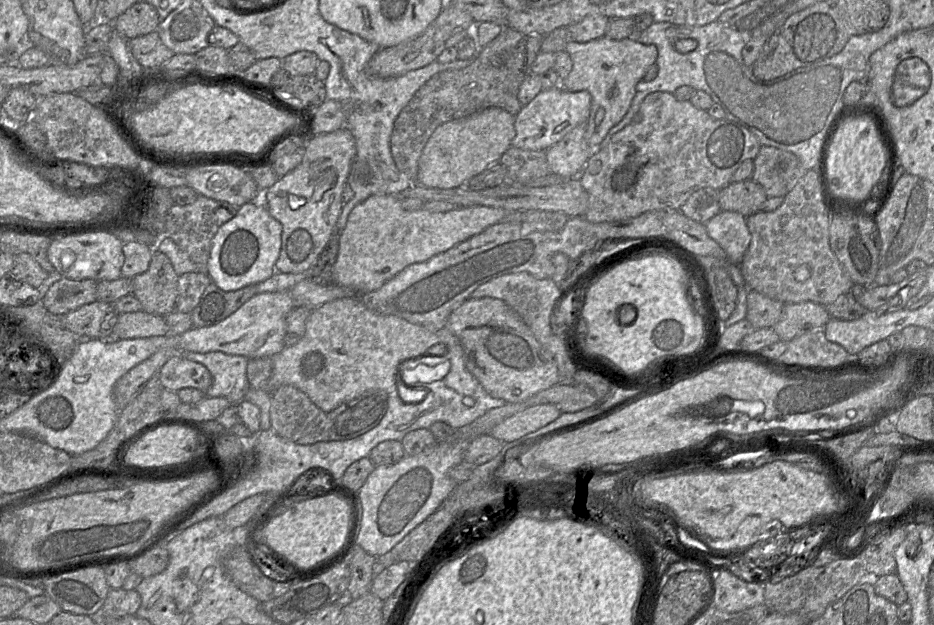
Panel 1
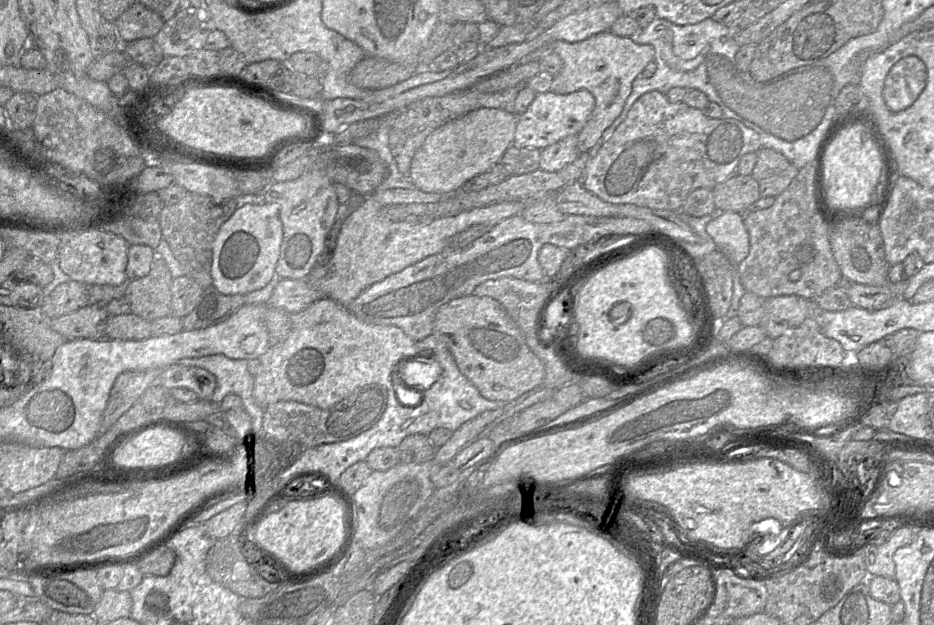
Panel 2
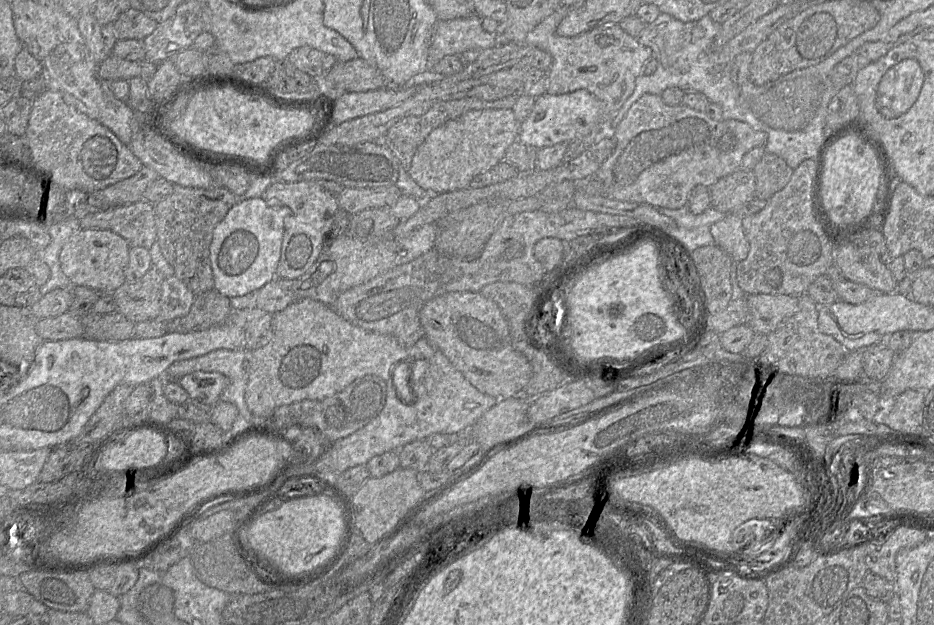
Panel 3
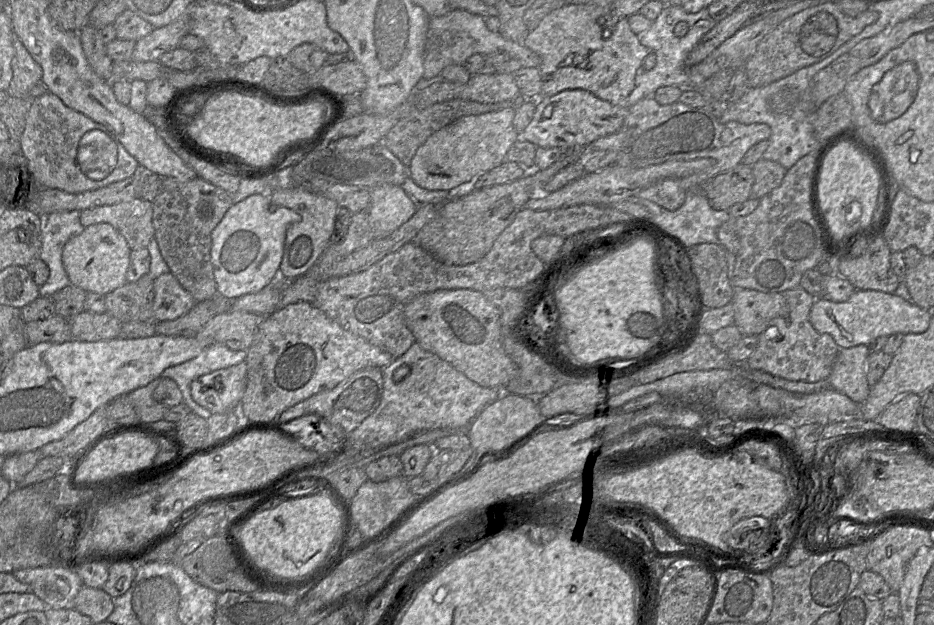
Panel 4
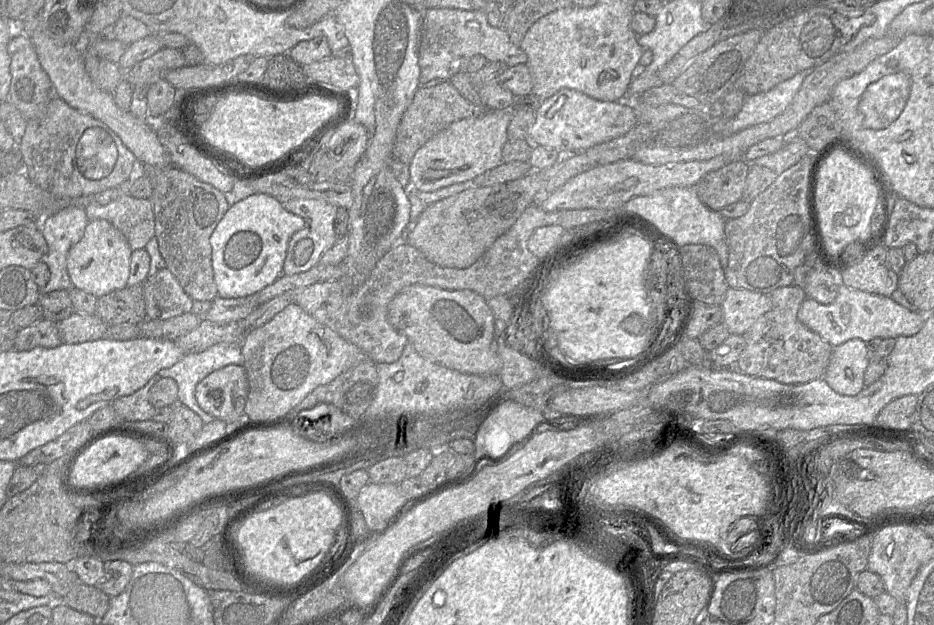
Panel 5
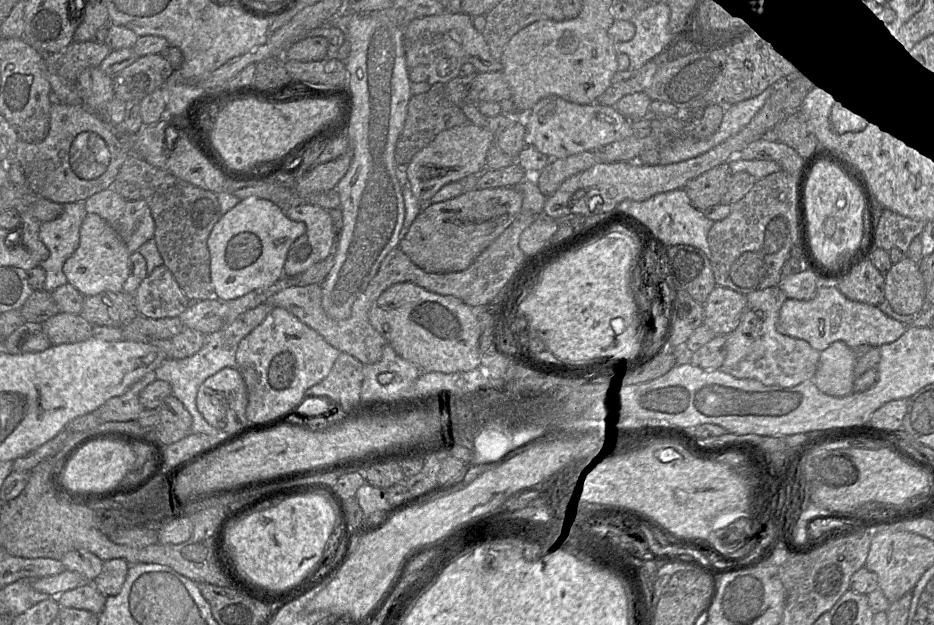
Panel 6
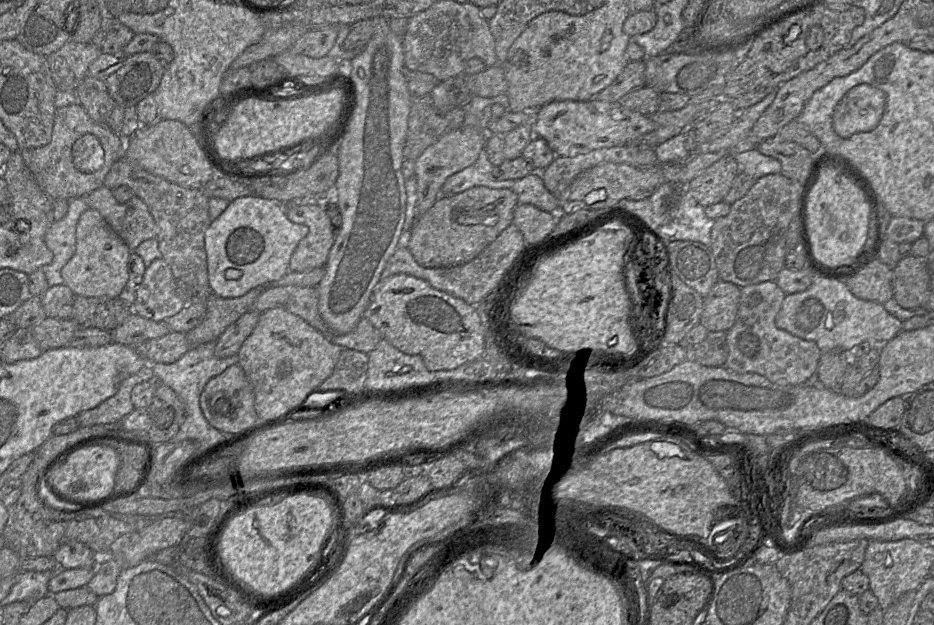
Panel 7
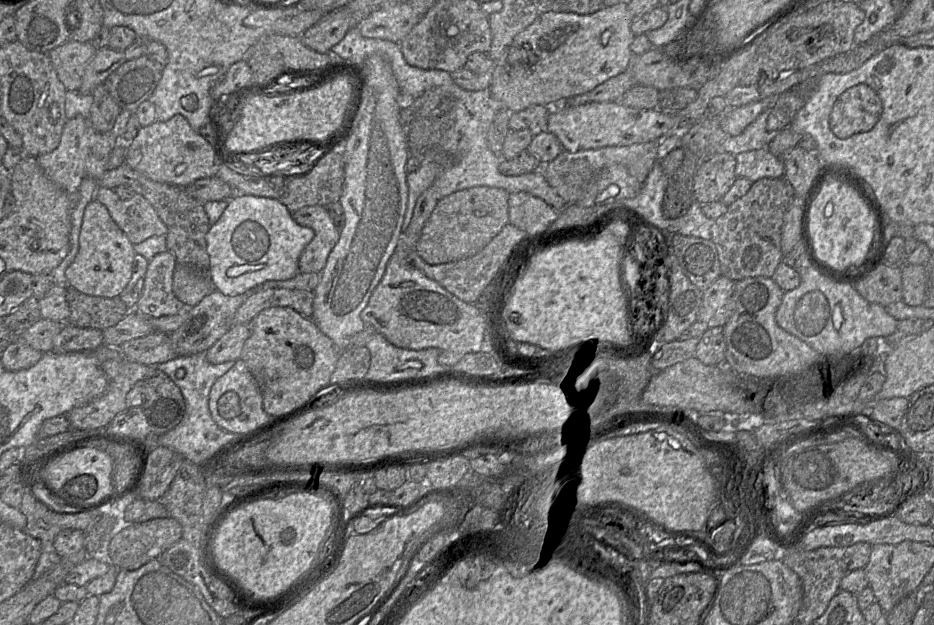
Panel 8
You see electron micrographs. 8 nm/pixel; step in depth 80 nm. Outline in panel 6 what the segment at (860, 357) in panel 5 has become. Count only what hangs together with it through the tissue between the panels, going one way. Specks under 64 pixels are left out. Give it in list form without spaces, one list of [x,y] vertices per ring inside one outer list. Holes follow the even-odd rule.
[[[844,342],[832,343],[820,352],[820,358],[814,378],[811,380],[817,388],[834,397],[849,395],[853,392],[855,381],[854,366],[856,354]]]

